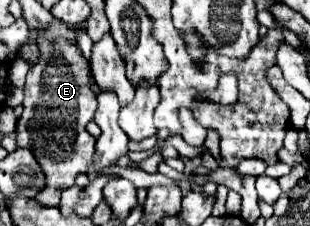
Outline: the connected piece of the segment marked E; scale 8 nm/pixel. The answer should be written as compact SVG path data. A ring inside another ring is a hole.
M61 42L59 46L41 46L41 62L33 66L27 72L27 84L25 84L25 100L23 100L23 116L17 124L17 144L21 148L33 150L37 162L41 162L41 168L47 176L47 186L37 194L37 202L45 206L57 206L61 200L61 192L75 184L77 174L87 172L89 162L93 162L93 146L95 138L85 130L87 122L93 120L93 114L97 110L97 98L89 90L89 64L81 56L79 46L65 46Z

